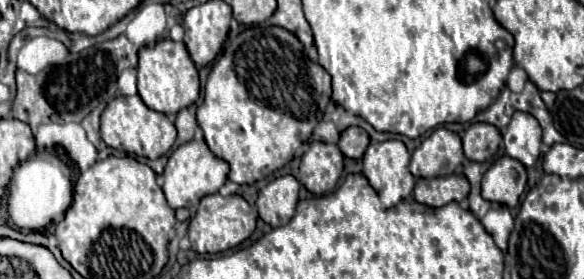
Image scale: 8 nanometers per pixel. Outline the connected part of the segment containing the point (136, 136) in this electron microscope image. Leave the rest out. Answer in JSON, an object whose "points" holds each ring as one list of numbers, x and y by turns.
{"points":[[139,95,135,97,115,97,105,111,101,113,101,139,117,151,123,151,133,157,147,157,147,159,157,159,165,155,171,145,175,143,175,125,157,111,149,111,145,103,141,101]]}

